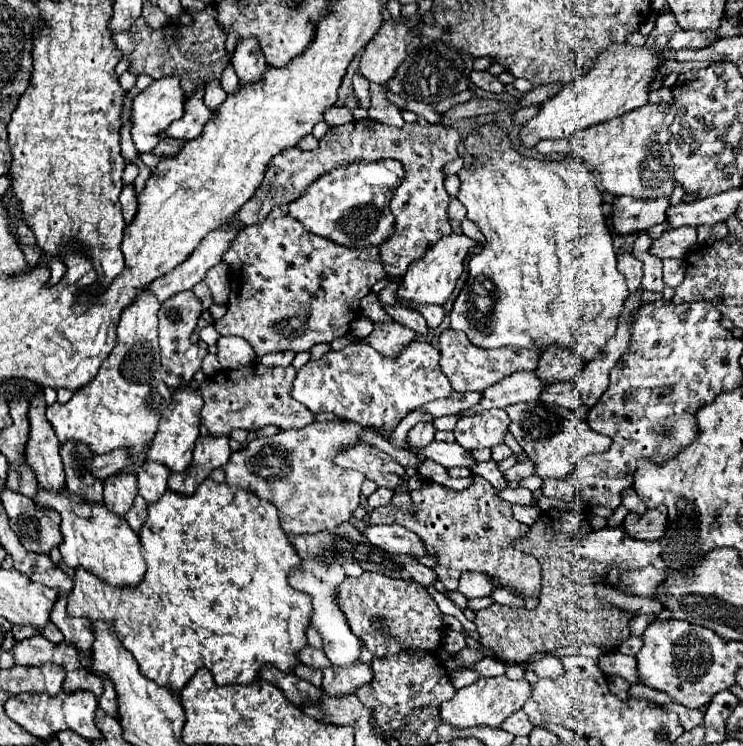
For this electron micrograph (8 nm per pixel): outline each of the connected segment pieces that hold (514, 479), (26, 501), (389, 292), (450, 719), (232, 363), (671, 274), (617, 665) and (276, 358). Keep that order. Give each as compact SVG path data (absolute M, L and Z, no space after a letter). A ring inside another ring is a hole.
M527 459L527 461L523 461L523 463L515 463L509 471L507 471L507 483L519 483L521 479L525 479L525 477L529 477L529 475L533 475L533 463Z
M9 487L1 491L1 503L7 511L11 529L27 551L47 555L53 547L61 545L61 515L57 511L51 511L49 517L33 499L15 493Z
M395 279L395 283L387 285L387 287L379 293L379 301L383 303L383 307L389 307L389 305L395 305L395 303L397 303L397 295L395 295L397 285L399 285L399 279Z
M505 675L503 677L481 677L473 685L467 685L459 691L455 691L453 699L443 701L439 705L439 719L447 725L491 725L501 727L501 723L517 709L523 707L523 703L531 697L531 685L521 681L511 681Z
M227 335L219 337L217 341L217 359L223 369L241 369L245 365L251 365L257 359L257 355L243 337Z
M663 259L663 279L665 285L677 287L685 275L685 261L681 259Z
M613 649L609 653L603 653L599 657L599 667L601 667L601 671L605 675L619 675L619 677L623 677L629 683L639 683L639 677L637 677L637 671L635 671L635 663L637 663L635 657L623 655L617 649Z
M283 351L283 353L269 353L265 357L259 359L261 365L265 367L289 367L291 361L293 361L295 353L289 353L289 351Z

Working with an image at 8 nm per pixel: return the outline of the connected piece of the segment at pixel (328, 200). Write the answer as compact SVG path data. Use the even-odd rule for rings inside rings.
M393 159L337 167L335 171L311 183L305 195L289 205L289 215L295 217L307 231L329 237L345 247L379 245L385 241L385 237L389 237L389 233L393 233L395 217L389 209L389 201L401 179L403 167Z

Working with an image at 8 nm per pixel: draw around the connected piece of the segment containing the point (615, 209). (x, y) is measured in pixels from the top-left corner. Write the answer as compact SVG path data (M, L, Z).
M627 195L615 197L611 203L611 225L615 235L627 237L637 231L645 231L665 221L667 199L633 199Z

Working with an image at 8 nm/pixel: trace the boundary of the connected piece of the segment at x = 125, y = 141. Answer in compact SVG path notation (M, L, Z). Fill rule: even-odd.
M125 125L119 133L121 133L121 153L123 153L123 159L125 161L137 161L139 159L139 153L131 141L131 135L129 135L129 127L131 125Z

